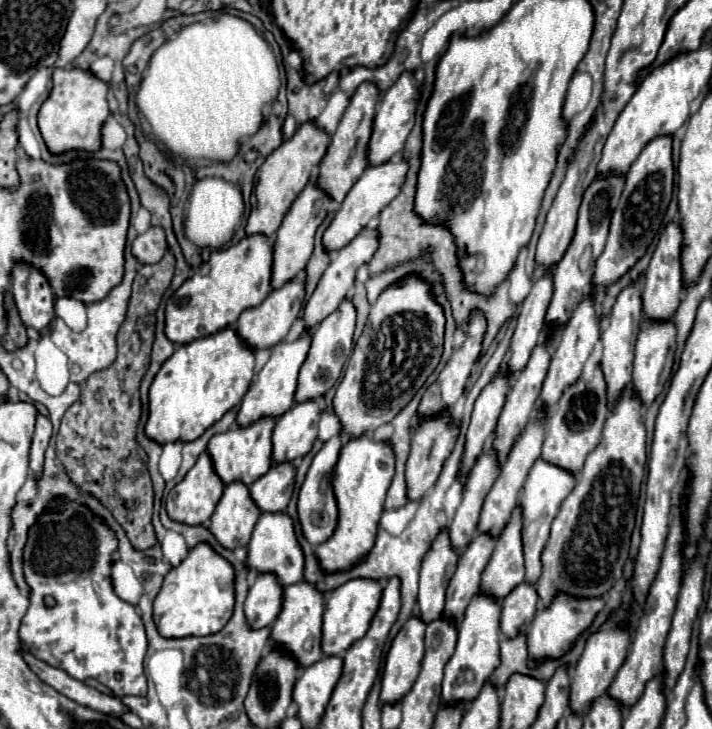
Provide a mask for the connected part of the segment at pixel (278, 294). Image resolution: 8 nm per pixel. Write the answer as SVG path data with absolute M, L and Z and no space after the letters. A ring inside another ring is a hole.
M289 281L281 289L271 291L269 297L259 307L243 311L239 321L235 323L237 333L241 333L241 337L245 337L245 341L249 341L249 345L253 345L253 349L257 349L257 351L277 345L279 341L285 339L287 331L291 329L293 321L297 319L303 299L305 299L305 283L303 281Z

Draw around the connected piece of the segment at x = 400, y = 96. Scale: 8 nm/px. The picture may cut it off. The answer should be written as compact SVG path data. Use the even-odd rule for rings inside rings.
M403 73L393 85L391 89L385 93L385 97L381 97L375 119L373 119L373 137L369 139L369 157L367 157L367 165L383 165L385 161L391 161L397 153L401 153L405 139L415 123L415 109L417 109L417 87L415 87L415 79L413 73Z

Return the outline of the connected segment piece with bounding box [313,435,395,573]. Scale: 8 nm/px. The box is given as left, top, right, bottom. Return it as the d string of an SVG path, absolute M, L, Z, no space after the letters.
M363 435L345 443L333 471L333 493L339 507L337 529L329 541L317 545L313 551L317 553L317 561L321 561L321 569L325 569L325 573L341 573L341 569L349 569L353 561L361 561L361 557L373 549L393 471L395 455L385 441L373 441Z

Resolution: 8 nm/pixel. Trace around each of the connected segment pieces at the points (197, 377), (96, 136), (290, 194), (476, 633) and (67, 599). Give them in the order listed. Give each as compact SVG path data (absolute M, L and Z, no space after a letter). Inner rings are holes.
M233 327L215 335L175 347L149 387L149 417L145 435L159 443L195 441L215 425L249 389L255 367L255 353L239 339Z
M55 69L53 89L39 109L39 131L53 155L65 151L97 151L101 147L101 127L109 117L109 85L83 69Z
M309 121L309 123L303 123L289 141L283 141L283 145L265 159L265 163L257 171L255 205L247 219L247 227L245 227L247 235L261 233L261 235L267 235L269 239L273 239L273 235L277 233L291 203L297 199L301 189L305 189L305 185L309 183L311 171L321 163L321 159L327 151L327 145L329 145L329 135L321 129L317 129L313 121Z
M475 595L465 611L465 619L459 625L457 631L457 647L449 663L445 665L445 679L443 679L443 691L441 701L473 701L477 693L481 691L481 685L489 679L493 669L501 663L499 659L499 641L501 641L501 629L499 629L499 613L501 607L493 597Z
M59 505L57 511L47 511L31 527L29 539L25 545L25 579L31 587L31 605L21 619L19 639L23 649L33 653L37 659L67 671L73 679L93 677L105 687L109 687L117 697L125 695L145 695L147 679L143 673L143 661L147 653L147 635L143 621L133 605L121 601L111 587L111 563L113 553L117 551L117 539L113 531L95 517L83 505ZM45 597L53 597L55 605L47 607Z

